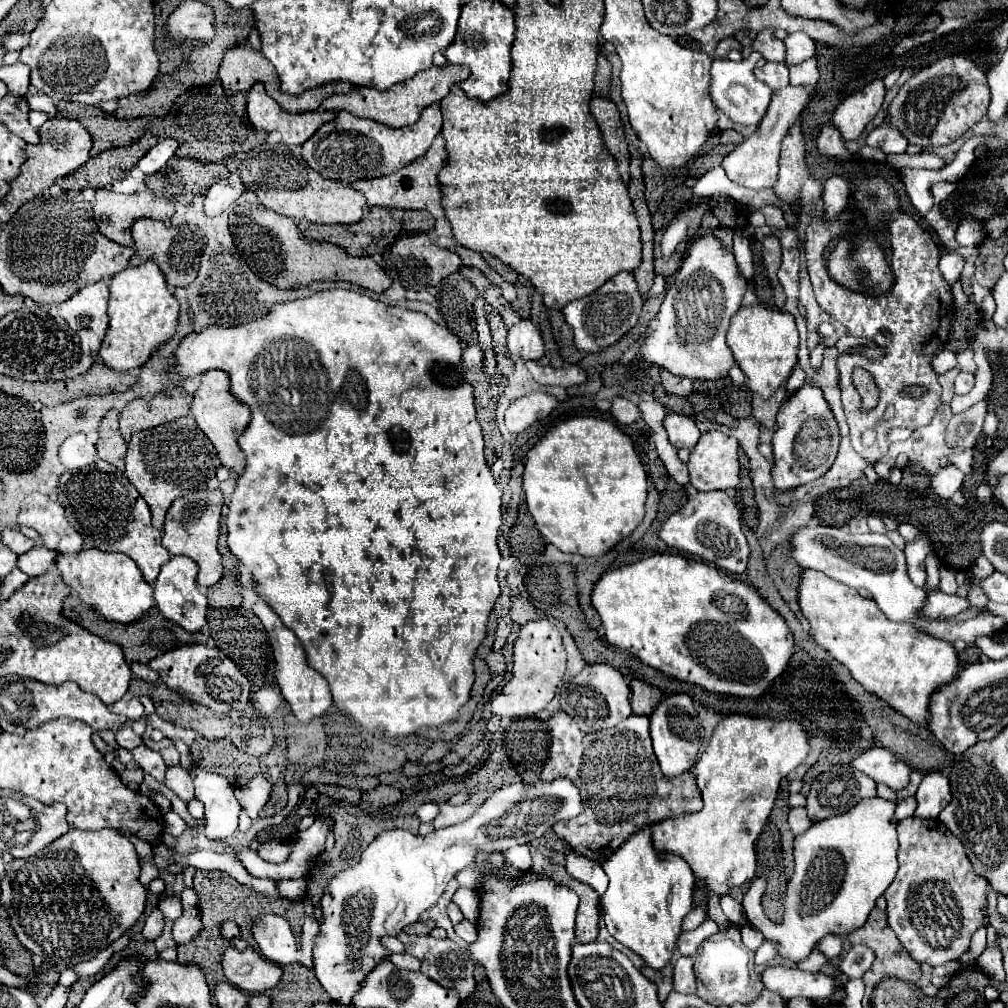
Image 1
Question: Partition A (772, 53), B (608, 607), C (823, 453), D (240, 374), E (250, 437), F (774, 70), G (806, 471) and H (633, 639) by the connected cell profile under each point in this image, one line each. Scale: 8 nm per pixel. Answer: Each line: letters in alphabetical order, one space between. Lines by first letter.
A
B H
C G
D E
F

